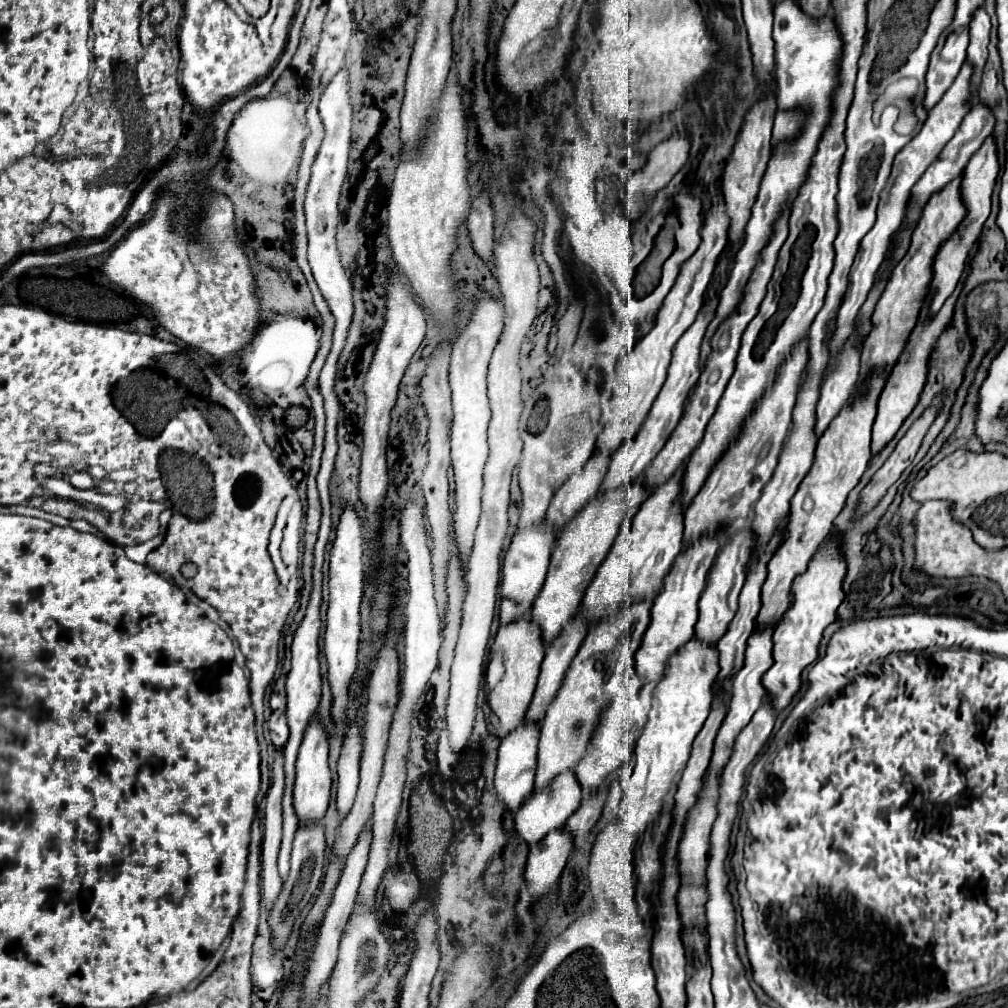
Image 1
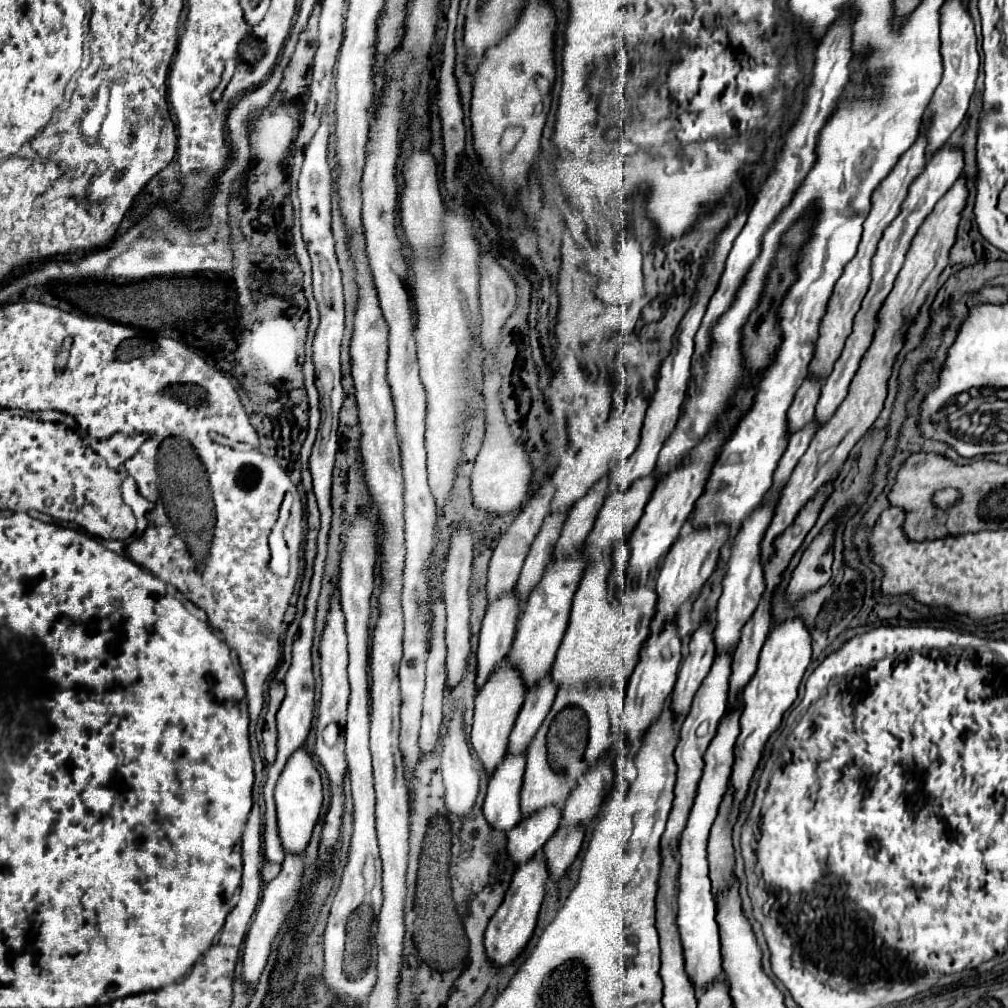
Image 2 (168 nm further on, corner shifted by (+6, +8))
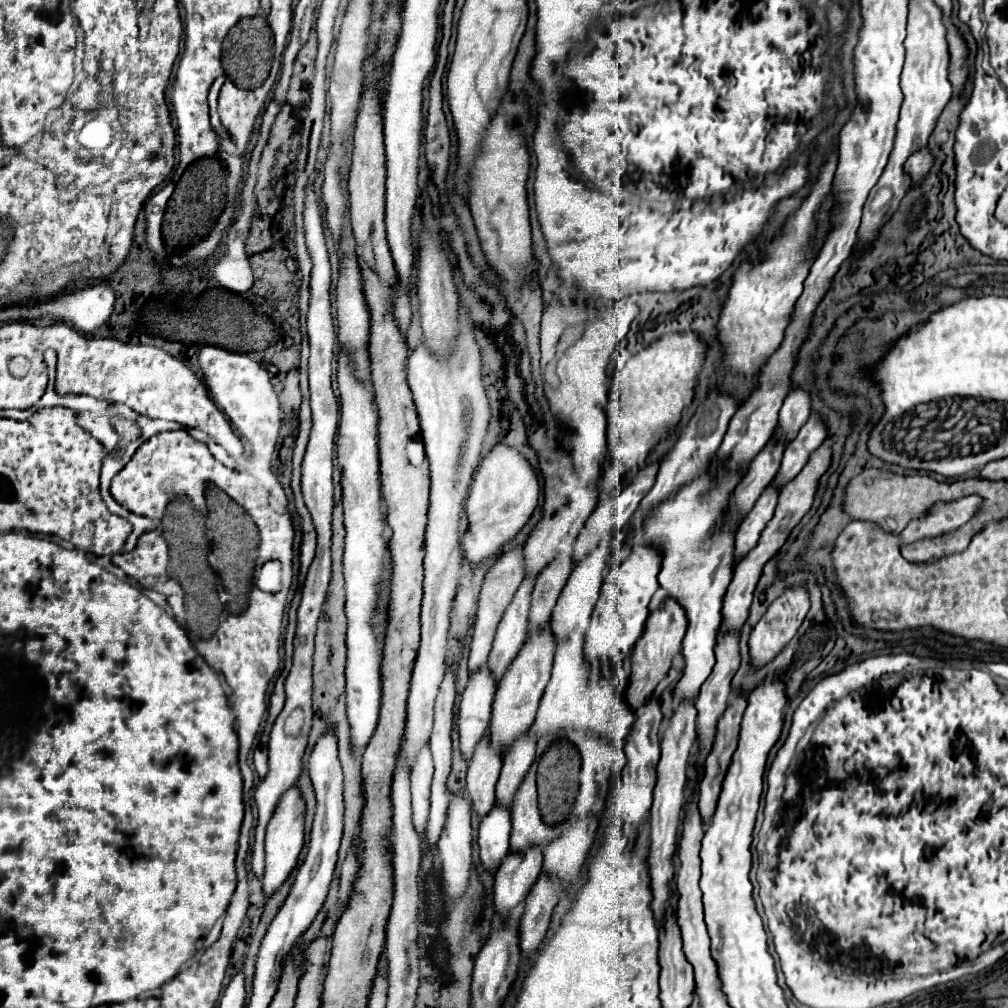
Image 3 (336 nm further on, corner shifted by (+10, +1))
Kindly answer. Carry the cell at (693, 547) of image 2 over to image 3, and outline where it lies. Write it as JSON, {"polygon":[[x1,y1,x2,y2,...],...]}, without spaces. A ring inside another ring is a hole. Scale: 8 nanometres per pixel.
{"polygon":[[670,596,664,598,660,602,660,606,650,612,644,634,636,642,632,656,630,656,630,686,626,692,626,702,630,704,632,710,636,710,640,704,644,704,648,694,654,692,658,682,670,670,674,654,678,654,682,648,682,638,686,634,686,628,688,628,686,610,682,610,682,606,676,602,676,598,670,598]]}

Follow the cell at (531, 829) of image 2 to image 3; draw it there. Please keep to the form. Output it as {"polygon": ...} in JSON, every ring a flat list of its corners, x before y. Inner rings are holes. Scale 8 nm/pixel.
{"polygon":[[532,846,532,850,524,850,524,854,508,852,496,870,494,882,494,904,500,920,522,904,532,884,540,876,540,870,542,850,536,850,536,846]]}

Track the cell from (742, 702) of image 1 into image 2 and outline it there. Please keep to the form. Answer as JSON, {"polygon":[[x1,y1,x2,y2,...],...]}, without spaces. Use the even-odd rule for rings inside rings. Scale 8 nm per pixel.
{"polygon":[[740,713,728,715,728,719,720,721,716,739,712,739,708,751,706,751,706,767,704,775,700,779,700,787,696,793,696,803,692,807,688,825,684,835,680,837,680,899,678,899,678,919,680,919,680,935,684,939,684,953,688,955,688,971,696,975,696,987,704,991,708,983,714,977,722,975,720,965,720,941,718,941,718,927,716,927,716,907,712,899,712,885,708,877,708,835,714,825,714,819,718,815,718,807,722,803,722,797,728,789,728,775,732,771,732,747,736,743,736,735,740,733,738,725]]}

